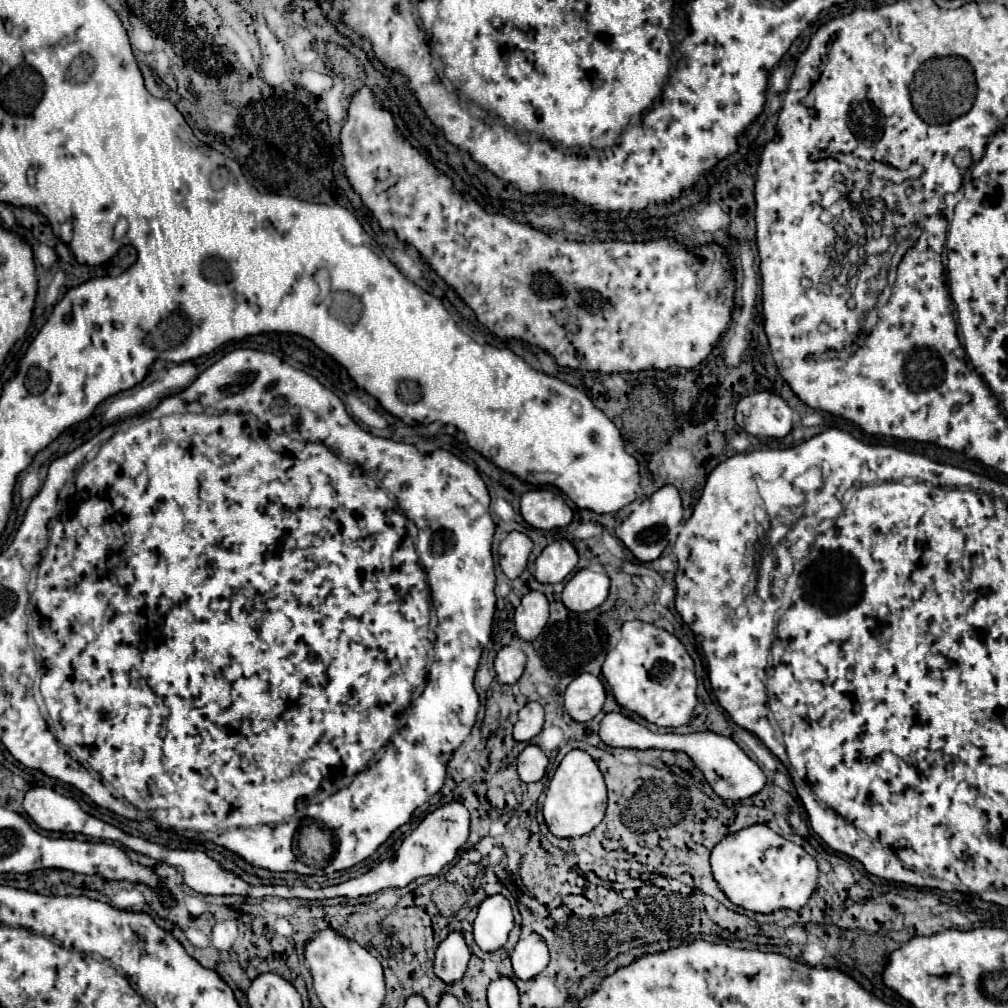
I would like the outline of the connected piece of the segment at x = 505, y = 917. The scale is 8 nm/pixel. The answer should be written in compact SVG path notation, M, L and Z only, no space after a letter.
M503 895L487 897L479 905L477 919L473 923L475 943L481 951L493 953L507 943L507 935L513 929L511 905Z

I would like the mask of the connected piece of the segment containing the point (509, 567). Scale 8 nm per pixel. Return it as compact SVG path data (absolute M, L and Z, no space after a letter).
M511 531L499 545L499 567L509 579L517 579L527 567L533 543L525 533Z

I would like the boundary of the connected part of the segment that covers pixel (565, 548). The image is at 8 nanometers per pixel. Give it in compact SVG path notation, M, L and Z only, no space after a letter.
M567 539L547 545L535 561L535 579L539 583L561 583L577 565L577 551Z

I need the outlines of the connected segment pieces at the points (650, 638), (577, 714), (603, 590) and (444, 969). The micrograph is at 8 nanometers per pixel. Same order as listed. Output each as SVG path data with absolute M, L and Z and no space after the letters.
M623 623L621 639L603 663L603 677L621 707L659 727L687 725L697 705L697 677L691 655L675 635L651 623Z
M591 673L579 675L565 691L565 711L579 723L591 721L603 709L603 703L605 687Z
M581 569L563 587L563 605L569 611L591 611L609 595L609 577L599 569Z
M459 931L449 933L449 937L439 945L435 953L435 975L445 983L453 985L463 979L471 951Z

